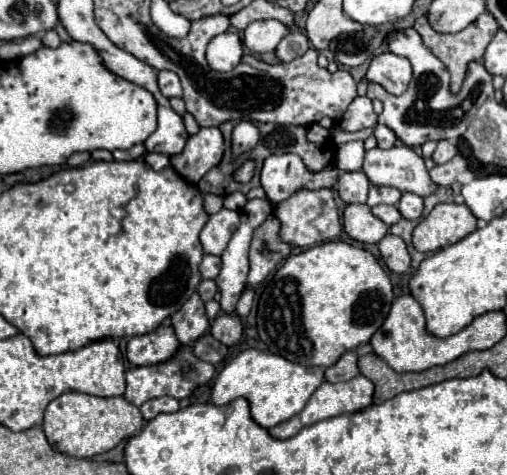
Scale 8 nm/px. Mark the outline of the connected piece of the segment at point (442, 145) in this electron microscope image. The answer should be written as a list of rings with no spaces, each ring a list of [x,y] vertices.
[[[438,141],[438,147],[436,147],[436,151],[432,153],[432,161],[434,161],[436,165],[442,165],[442,163],[450,161],[456,153],[458,153],[456,145],[452,145],[450,141]]]

